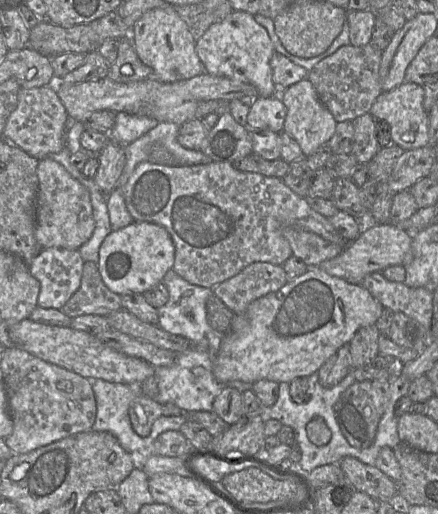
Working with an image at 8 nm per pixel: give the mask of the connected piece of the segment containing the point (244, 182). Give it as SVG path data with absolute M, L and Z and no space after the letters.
M151 160L143 161L143 162L139 163L136 166L136 168L134 169L134 171L131 174L131 176L129 177L129 179L126 181L125 184L123 184L122 193L123 193L123 196L124 196L126 207L127 207L129 213L131 214L131 216L133 217L134 221L143 221L143 222L150 222L150 223L158 224L158 225L163 226L169 232L169 234L170 234L170 236L173 240L173 243L175 245L175 260L174 260L174 265L172 267L172 270L175 271L180 277L182 277L184 280L186 280L190 284L200 286L200 287L213 289L218 284L220 284L220 283L230 279L231 277L237 275L245 267L247 267L248 265L250 265L254 262L267 262L267 263L271 263L271 264L274 264L274 265L282 265L289 257L291 257L293 255L288 240L283 236L283 229L286 228L286 227L298 227L298 228L313 232L313 233L321 236L323 239L325 239L327 241L330 241L330 242L332 242L336 245L345 245L345 247L346 247L350 243L350 242L345 242L343 237L332 226L332 224L330 223L328 218L326 218L325 216L317 213L316 211L314 211L310 207L308 197L304 198L304 197L300 197L300 196L296 195L292 190L290 190L284 184L282 179L276 178L276 177L267 177L267 176L261 175L259 173L242 172L242 171L237 170L233 166L232 162L228 162L228 161L212 161L212 162L207 163L207 164L199 164L199 165L191 165L191 166L166 166L166 165L154 163Z

